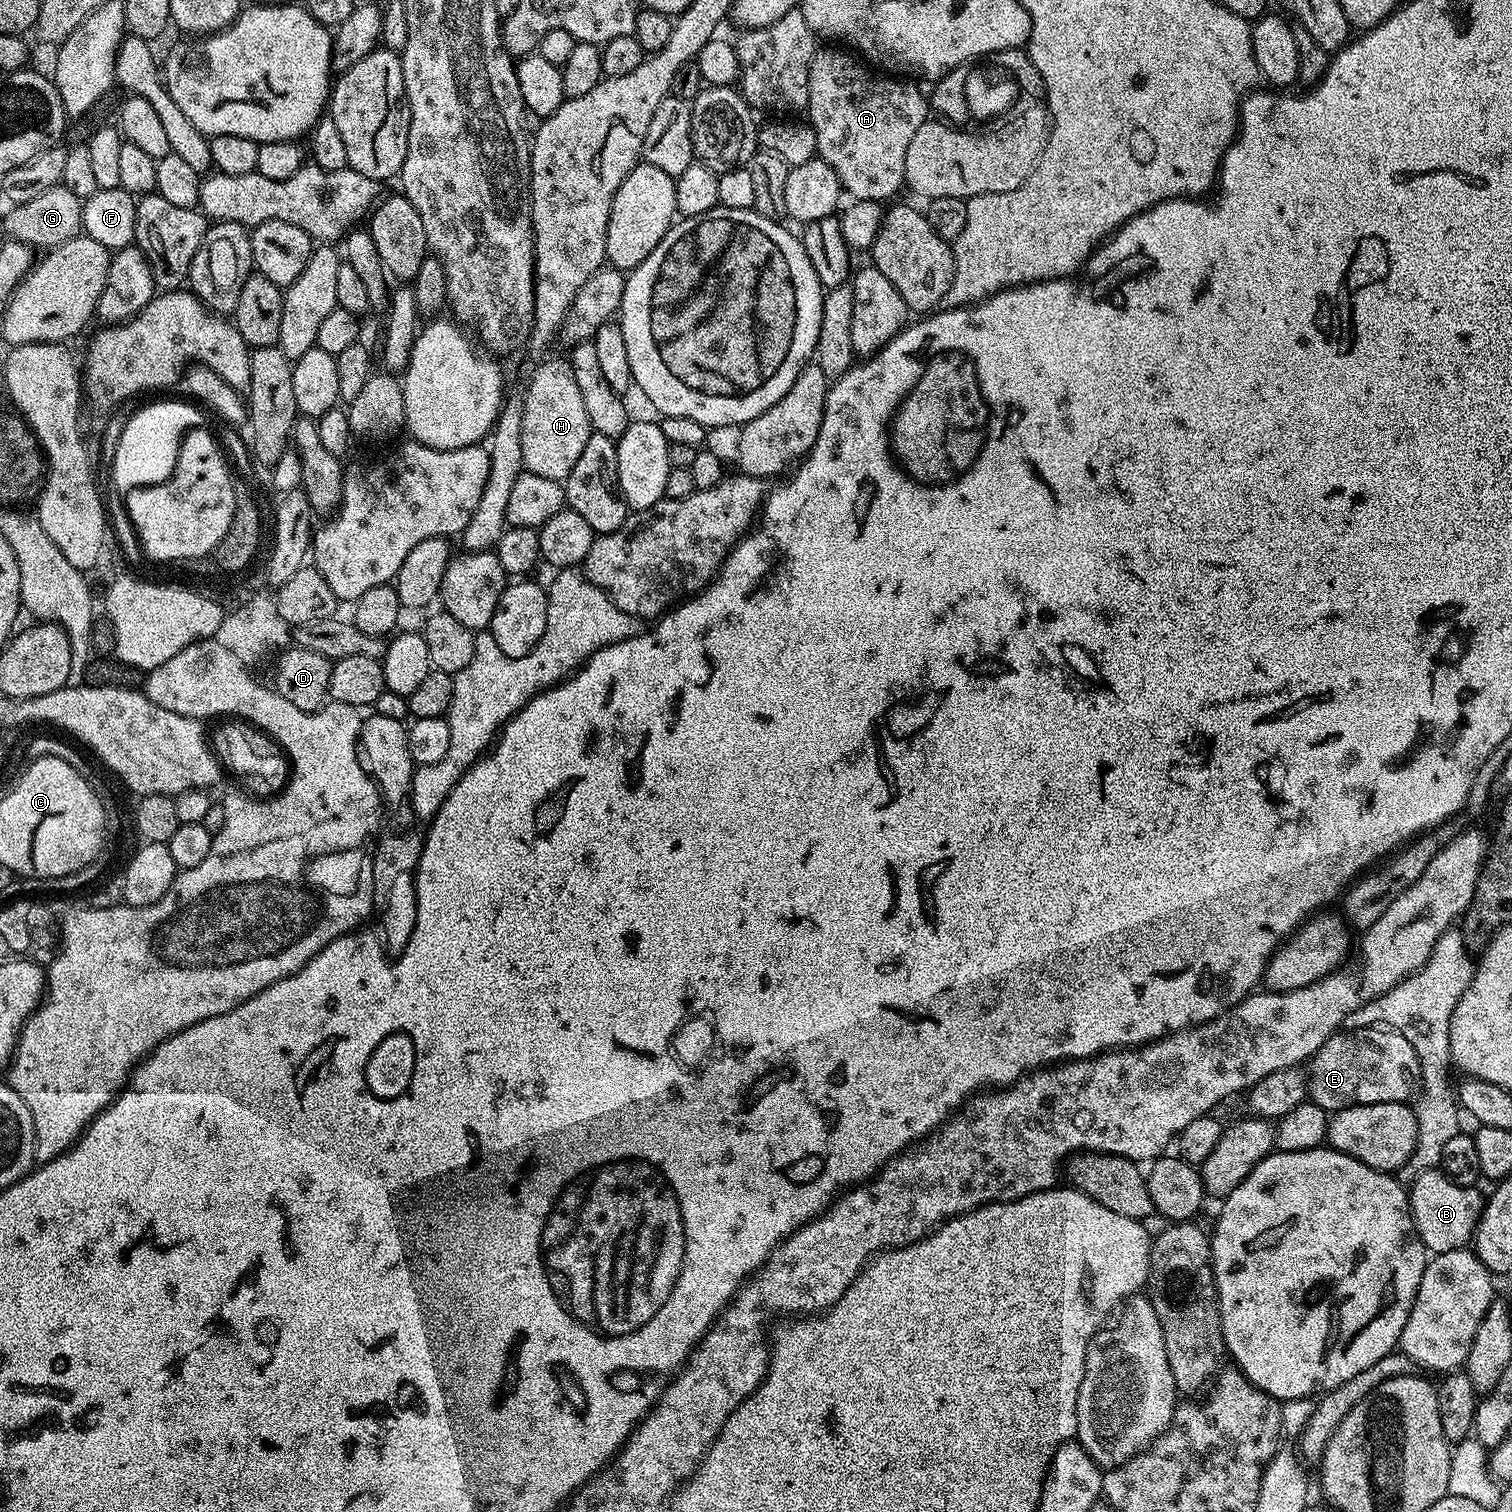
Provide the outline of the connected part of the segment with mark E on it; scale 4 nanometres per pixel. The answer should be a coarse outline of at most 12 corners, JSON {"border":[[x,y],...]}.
{"border":[[1399,1030],[1335,1032],[1307,1065],[1331,1114],[1419,1093],[1418,1054]]}

